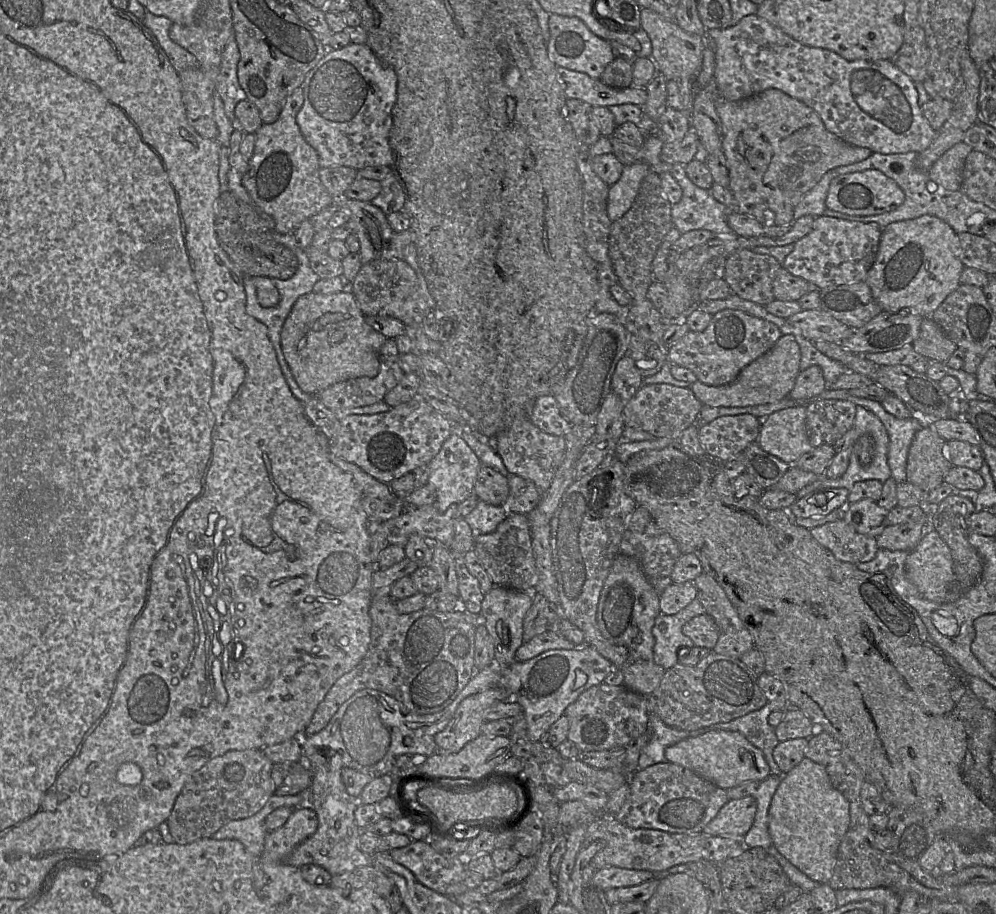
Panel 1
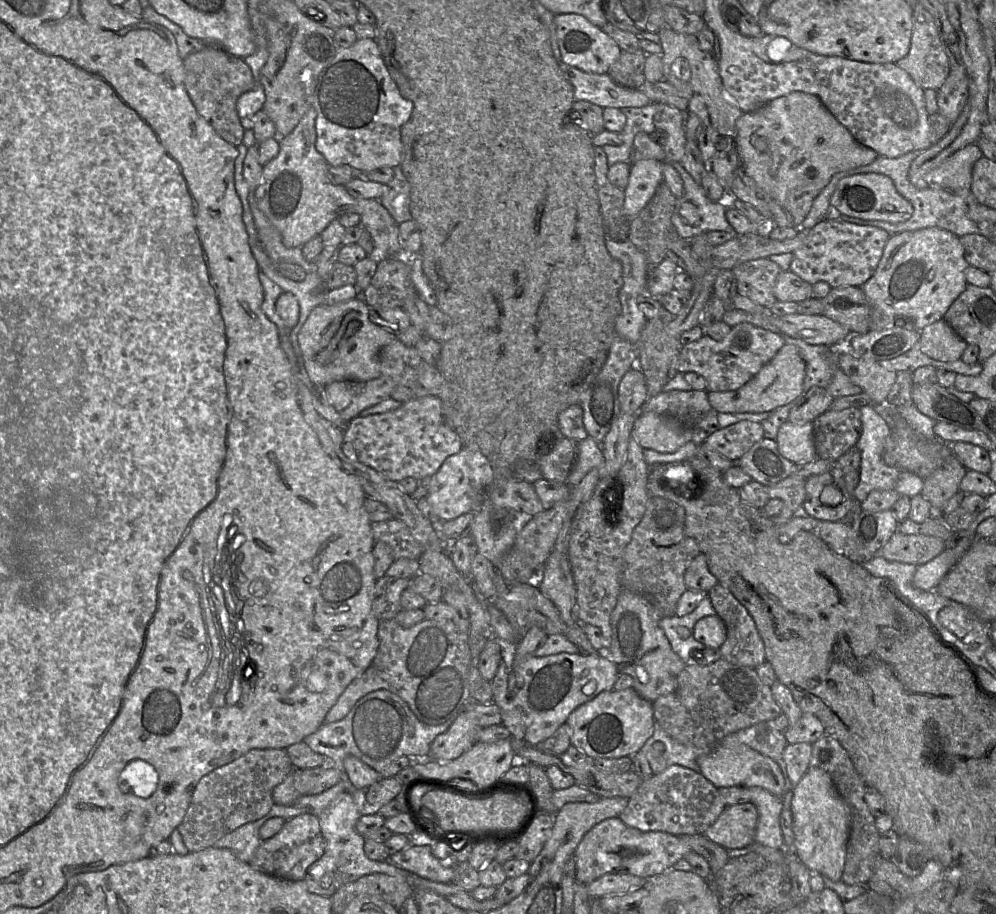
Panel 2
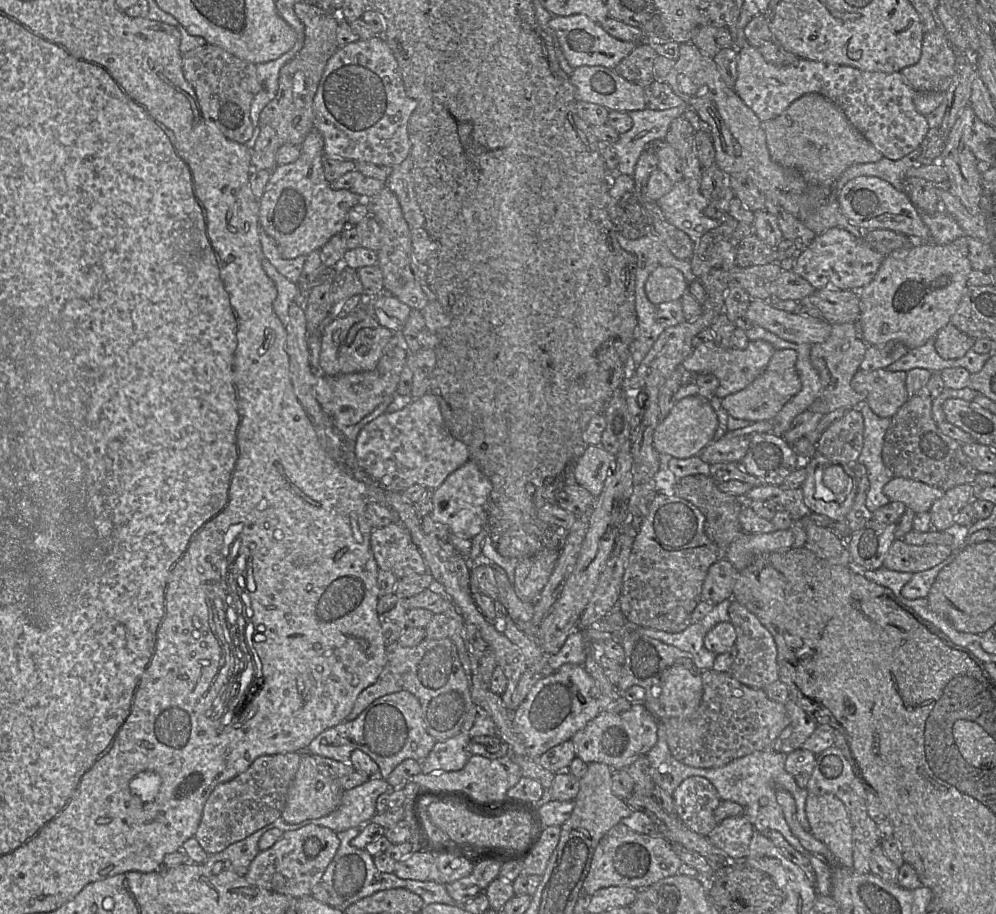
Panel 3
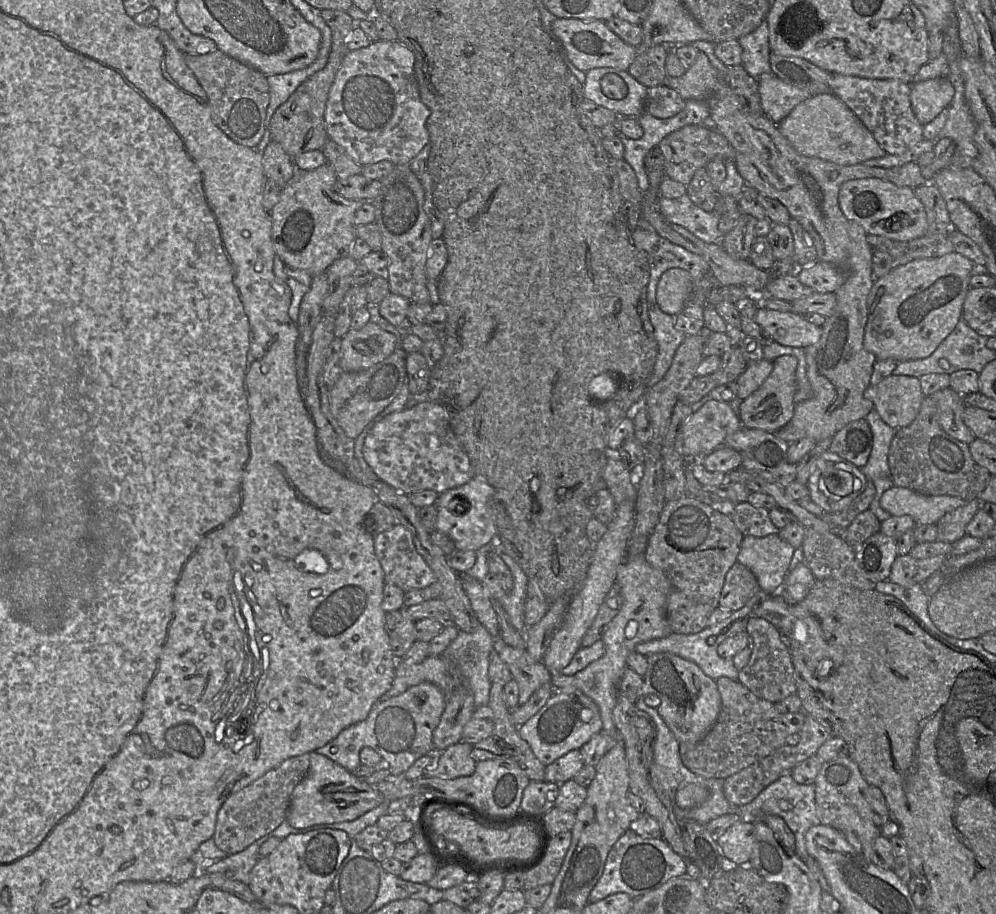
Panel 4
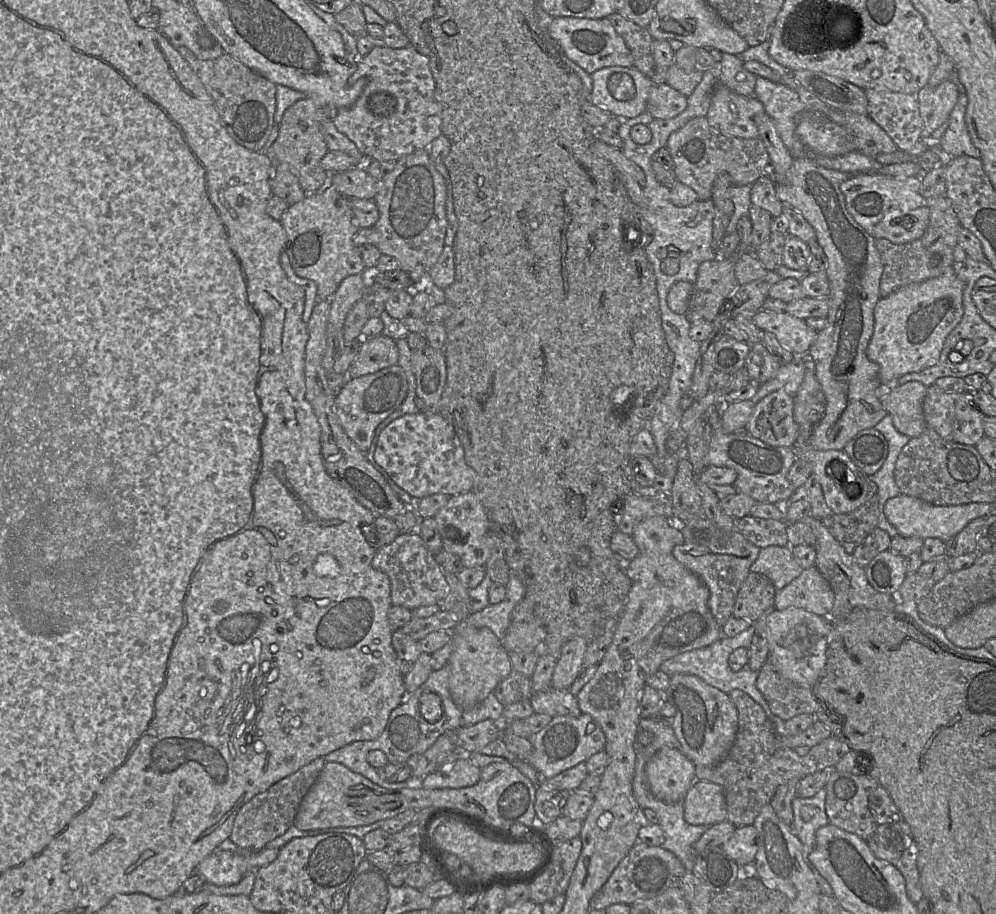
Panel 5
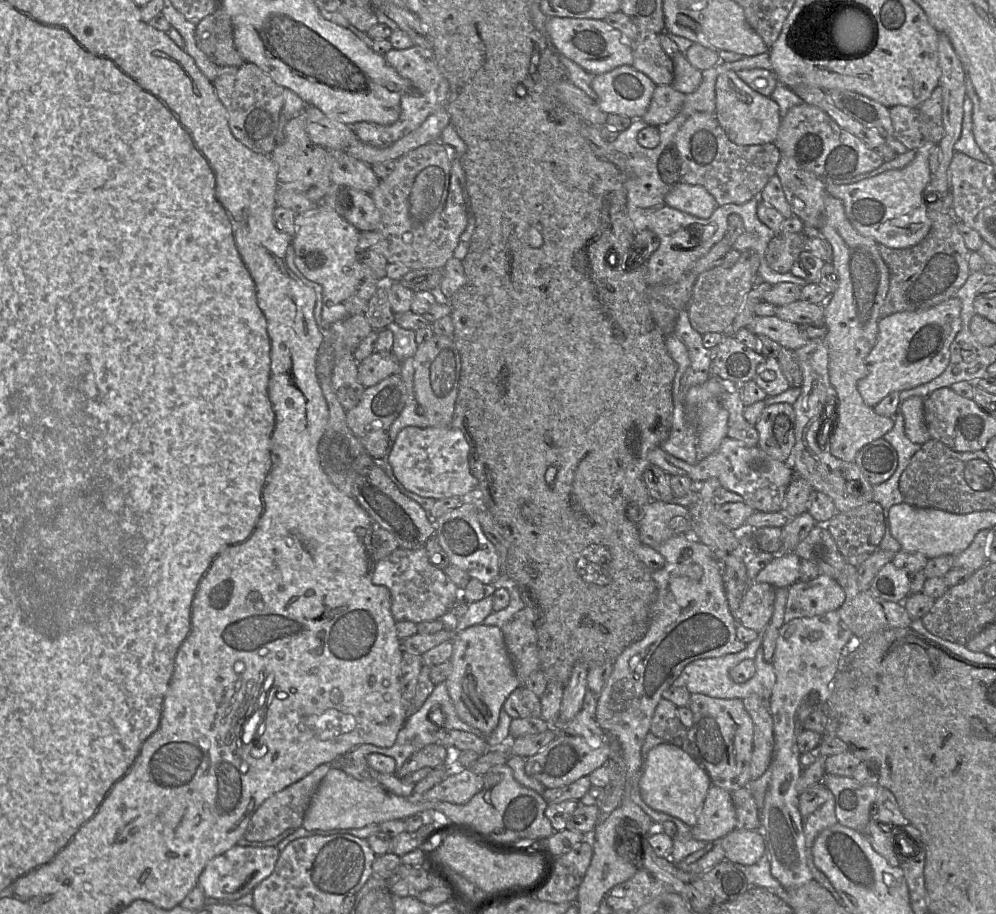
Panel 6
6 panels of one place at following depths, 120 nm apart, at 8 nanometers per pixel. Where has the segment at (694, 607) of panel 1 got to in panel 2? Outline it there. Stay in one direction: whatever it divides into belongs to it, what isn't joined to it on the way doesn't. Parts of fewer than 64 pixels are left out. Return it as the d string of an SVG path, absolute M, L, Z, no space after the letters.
M708 597L701 600L698 606L684 616L662 617L659 626L667 637L672 650L685 662L693 660L693 652L706 648L692 636L692 630L698 620L705 616L716 615Z

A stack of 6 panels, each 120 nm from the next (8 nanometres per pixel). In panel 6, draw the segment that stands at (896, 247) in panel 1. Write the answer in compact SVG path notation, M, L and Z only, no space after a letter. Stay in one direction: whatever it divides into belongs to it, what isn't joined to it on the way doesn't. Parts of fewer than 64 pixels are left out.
M954 296L923 311L898 312L880 318L876 343L867 356L867 375L858 381L858 391L865 402L874 408L891 392L900 392L925 384L941 375L949 365L950 345L961 329L961 302Z

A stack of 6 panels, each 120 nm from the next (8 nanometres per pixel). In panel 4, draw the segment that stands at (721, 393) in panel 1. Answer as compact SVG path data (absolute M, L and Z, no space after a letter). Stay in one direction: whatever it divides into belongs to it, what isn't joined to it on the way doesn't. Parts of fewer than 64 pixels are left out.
M782 355L773 363L773 370L763 384L740 404L739 417L745 428L775 433L788 424L793 417L798 360L792 355Z

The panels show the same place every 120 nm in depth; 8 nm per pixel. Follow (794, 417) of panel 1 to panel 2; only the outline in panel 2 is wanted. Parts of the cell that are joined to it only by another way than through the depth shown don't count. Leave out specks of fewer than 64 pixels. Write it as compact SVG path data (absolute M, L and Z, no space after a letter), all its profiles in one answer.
M786 421L779 428L776 443L779 452L794 464L808 463L818 457L811 422L798 425Z

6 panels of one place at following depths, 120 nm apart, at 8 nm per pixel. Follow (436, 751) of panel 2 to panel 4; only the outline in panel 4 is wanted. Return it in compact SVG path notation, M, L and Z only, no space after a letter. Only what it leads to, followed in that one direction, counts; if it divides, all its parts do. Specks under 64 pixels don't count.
M460 741L441 752L435 752L434 775L448 779L472 775L476 768L476 762L471 756L471 749L471 745Z

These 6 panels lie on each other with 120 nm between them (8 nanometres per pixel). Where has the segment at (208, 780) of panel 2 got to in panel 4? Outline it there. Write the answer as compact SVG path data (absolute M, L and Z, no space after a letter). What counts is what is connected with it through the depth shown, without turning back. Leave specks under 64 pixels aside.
M309 754L293 756L266 772L247 787L229 796L217 814L212 840L227 855L239 853L258 839L272 833L286 821L294 788L306 777Z

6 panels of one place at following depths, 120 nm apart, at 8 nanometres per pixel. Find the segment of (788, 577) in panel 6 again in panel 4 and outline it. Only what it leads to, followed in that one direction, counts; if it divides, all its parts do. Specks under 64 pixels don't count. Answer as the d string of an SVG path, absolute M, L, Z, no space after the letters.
M779 535L744 536L737 561L747 567L758 580L763 596L779 595L791 569L795 549Z

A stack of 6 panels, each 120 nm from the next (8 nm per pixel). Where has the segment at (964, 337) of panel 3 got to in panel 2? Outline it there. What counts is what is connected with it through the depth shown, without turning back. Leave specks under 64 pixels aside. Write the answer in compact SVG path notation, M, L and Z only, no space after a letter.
M944 319L920 330L919 345L924 354L942 362L961 359L968 346Z

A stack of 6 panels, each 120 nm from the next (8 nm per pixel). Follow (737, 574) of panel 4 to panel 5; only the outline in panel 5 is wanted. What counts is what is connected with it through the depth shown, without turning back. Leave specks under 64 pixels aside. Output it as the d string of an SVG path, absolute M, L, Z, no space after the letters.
M750 572L737 594L733 617L755 623L768 608L774 606L777 592L768 578Z

